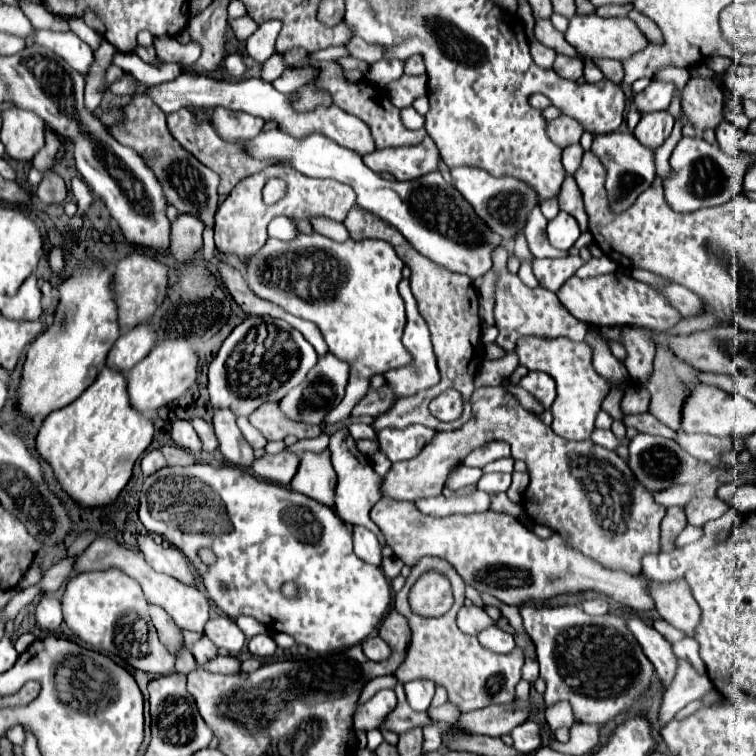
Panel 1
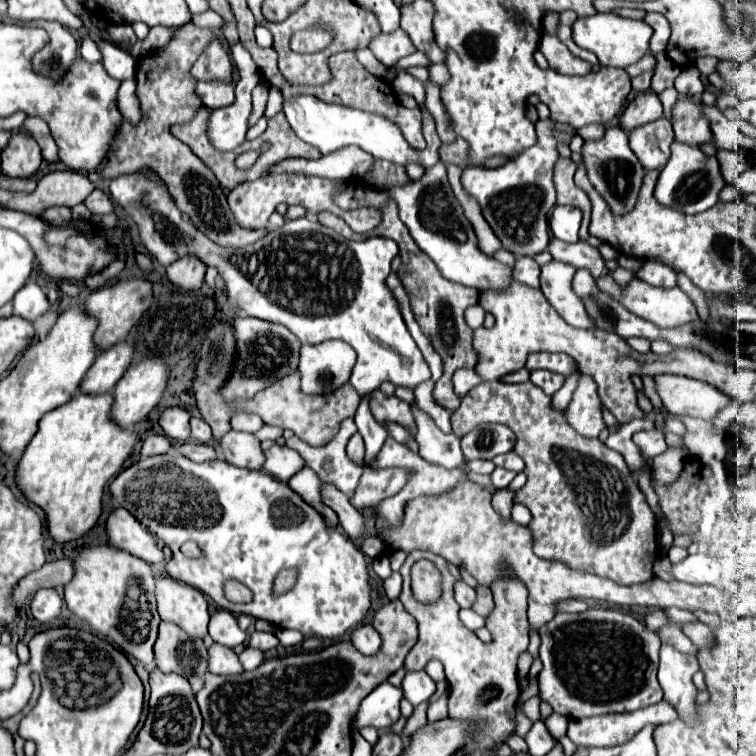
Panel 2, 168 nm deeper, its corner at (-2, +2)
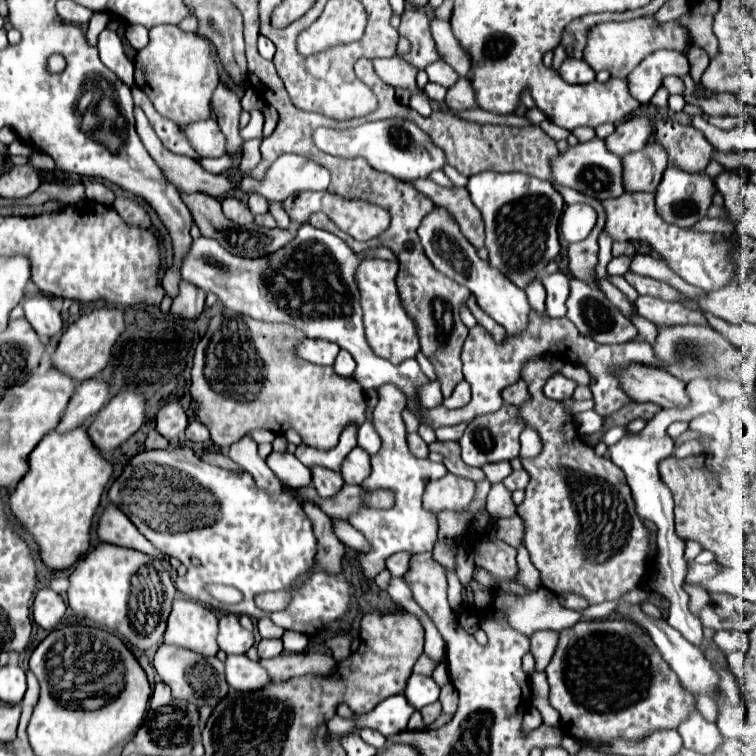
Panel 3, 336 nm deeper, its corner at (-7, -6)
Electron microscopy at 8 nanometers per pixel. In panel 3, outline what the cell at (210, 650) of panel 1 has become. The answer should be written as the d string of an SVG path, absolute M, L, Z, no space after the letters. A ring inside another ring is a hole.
M230 654L226 658L226 680L238 692L264 688L264 684L272 682L272 678L268 676L268 672L264 672L260 662L254 662L244 654Z

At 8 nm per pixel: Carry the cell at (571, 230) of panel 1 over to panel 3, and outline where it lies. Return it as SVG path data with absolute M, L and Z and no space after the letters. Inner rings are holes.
M572 204L564 208L564 214L560 218L560 230L562 236L572 244L584 240L596 224L596 210L588 204Z

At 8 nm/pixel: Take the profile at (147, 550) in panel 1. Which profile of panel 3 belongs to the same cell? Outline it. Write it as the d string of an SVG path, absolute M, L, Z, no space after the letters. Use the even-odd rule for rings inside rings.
M108 504L104 508L104 512L98 520L96 532L102 542L134 548L134 550L140 550L150 556L156 554L156 548L138 532L138 528L114 504Z

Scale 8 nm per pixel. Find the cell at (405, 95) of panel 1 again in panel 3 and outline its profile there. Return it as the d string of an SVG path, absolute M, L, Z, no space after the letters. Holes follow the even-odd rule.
M460 78L446 94L446 100L444 100L450 108L454 110L472 110L472 108L478 108L476 104L476 92L472 88L472 82L468 78Z

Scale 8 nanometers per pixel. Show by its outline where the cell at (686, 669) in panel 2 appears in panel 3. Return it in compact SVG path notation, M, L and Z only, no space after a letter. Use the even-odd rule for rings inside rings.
M694 712L678 726L678 734L684 740L684 748L700 754L712 754L712 734L720 734L720 730L716 724L706 722L700 712Z

